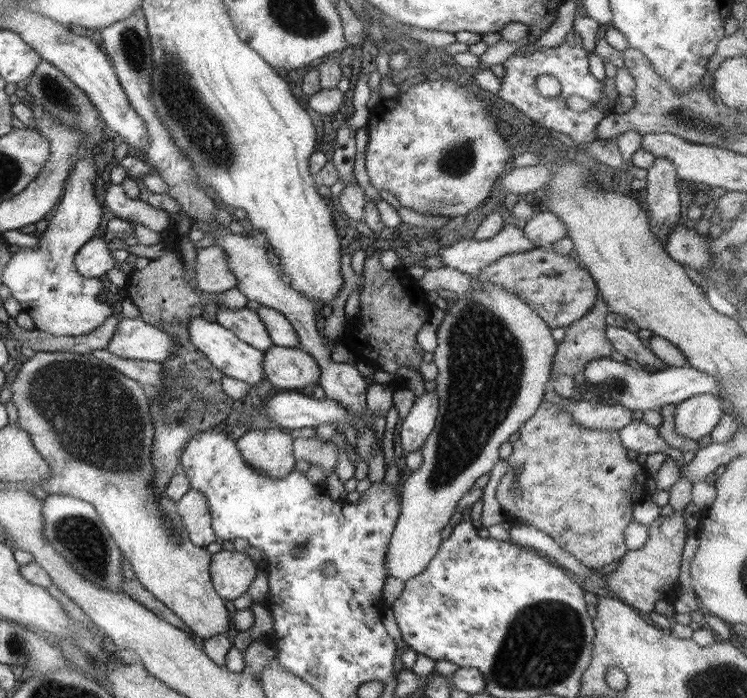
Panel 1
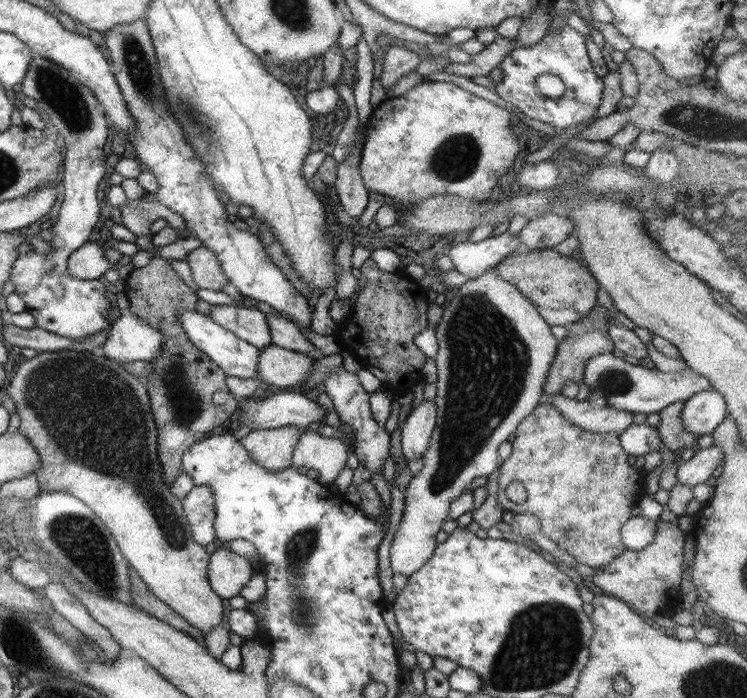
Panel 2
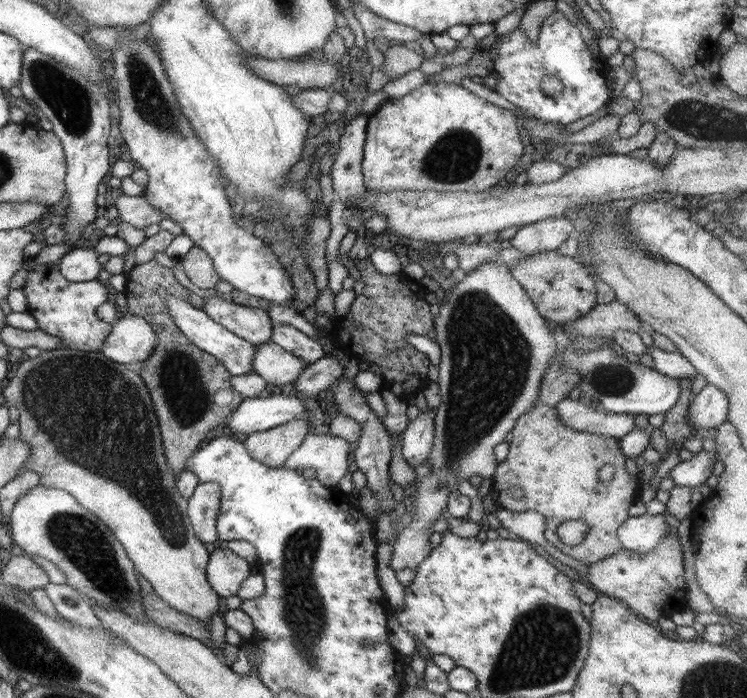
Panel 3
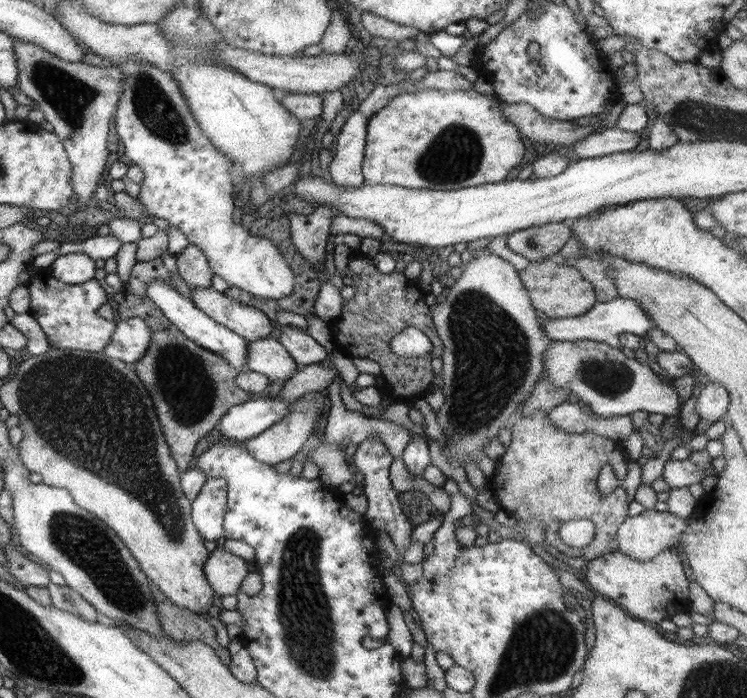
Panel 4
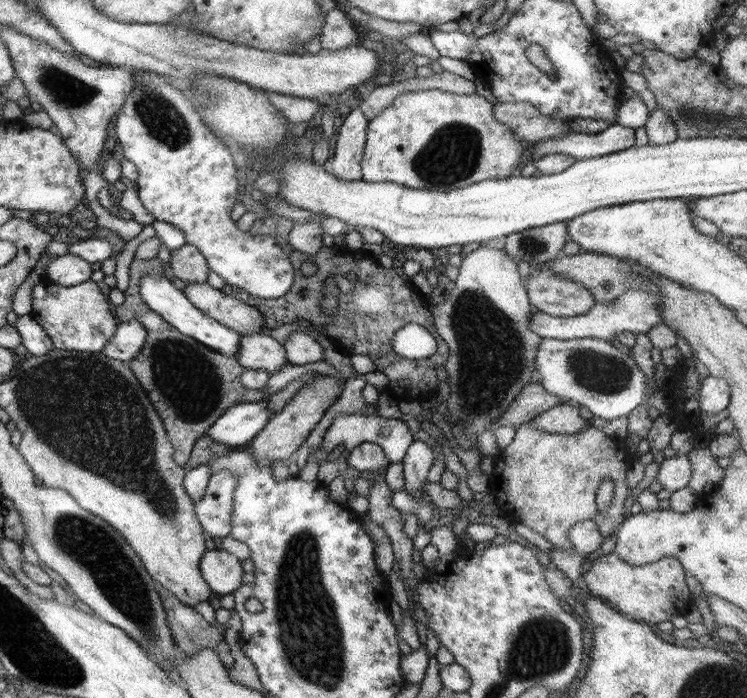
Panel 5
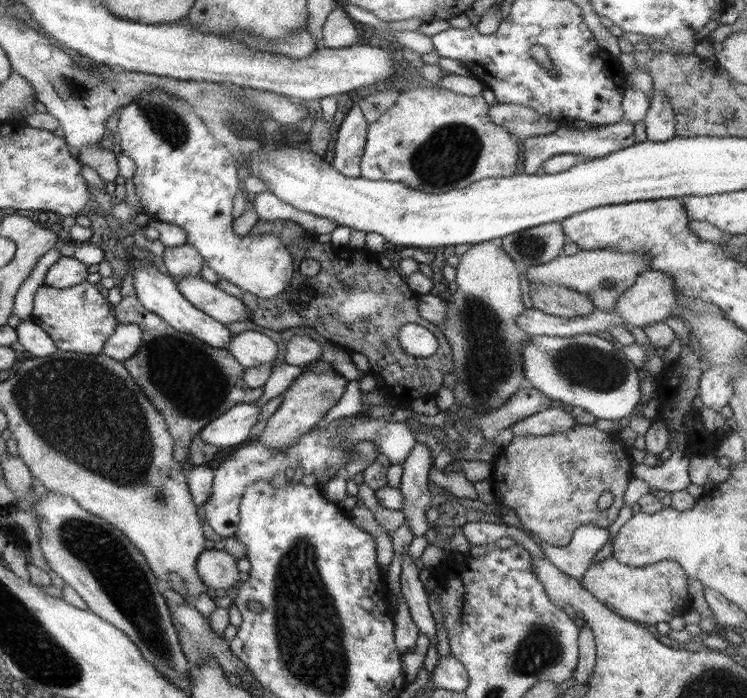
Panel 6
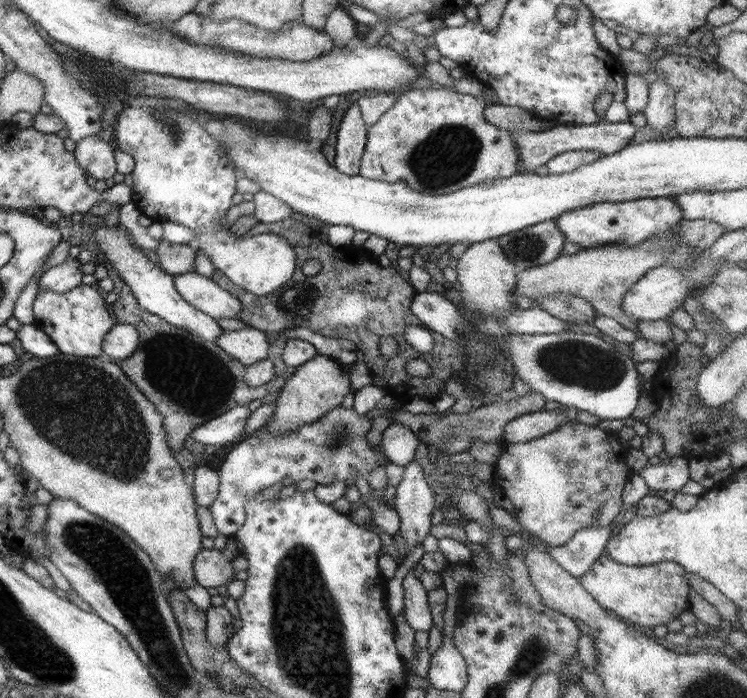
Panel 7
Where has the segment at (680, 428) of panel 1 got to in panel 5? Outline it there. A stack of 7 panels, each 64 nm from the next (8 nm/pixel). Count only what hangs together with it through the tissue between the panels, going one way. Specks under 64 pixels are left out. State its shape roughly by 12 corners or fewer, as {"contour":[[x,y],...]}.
{"contour":[[701,374],[698,410],[717,414],[731,402],[723,378]]}

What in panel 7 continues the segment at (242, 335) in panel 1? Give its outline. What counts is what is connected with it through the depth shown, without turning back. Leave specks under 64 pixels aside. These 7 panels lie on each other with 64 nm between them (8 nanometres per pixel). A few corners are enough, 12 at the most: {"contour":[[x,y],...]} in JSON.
{"contour":[[199,274],[173,278],[185,302],[215,320],[241,312],[237,298]]}

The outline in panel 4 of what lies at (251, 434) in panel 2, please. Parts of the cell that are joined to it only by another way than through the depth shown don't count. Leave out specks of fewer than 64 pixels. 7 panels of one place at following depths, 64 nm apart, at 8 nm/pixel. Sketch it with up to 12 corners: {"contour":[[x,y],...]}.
{"contour":[[325,388],[303,394],[289,414],[244,442],[258,462],[273,467],[305,444]]}

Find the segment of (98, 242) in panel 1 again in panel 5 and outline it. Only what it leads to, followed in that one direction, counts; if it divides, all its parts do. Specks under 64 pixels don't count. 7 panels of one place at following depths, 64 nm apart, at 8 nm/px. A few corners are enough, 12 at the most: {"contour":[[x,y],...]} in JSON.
{"contour":[[66,253],[53,257],[45,279],[62,287],[85,285],[92,269]]}

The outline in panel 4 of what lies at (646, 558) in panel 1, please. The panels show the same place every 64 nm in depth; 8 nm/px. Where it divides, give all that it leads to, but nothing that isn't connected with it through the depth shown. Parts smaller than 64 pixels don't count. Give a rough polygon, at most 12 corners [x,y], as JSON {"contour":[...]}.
{"contour":[[617,550],[585,583],[647,624],[690,613],[675,551],[635,561]]}

